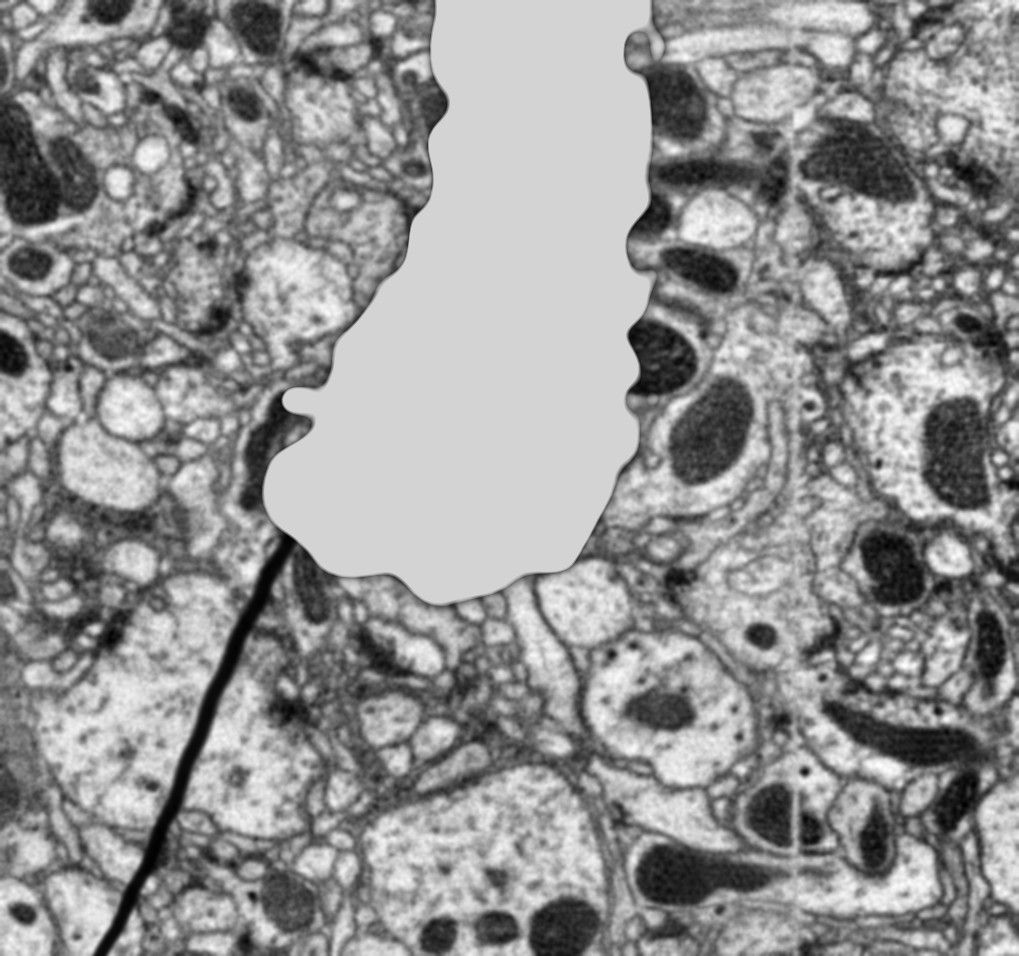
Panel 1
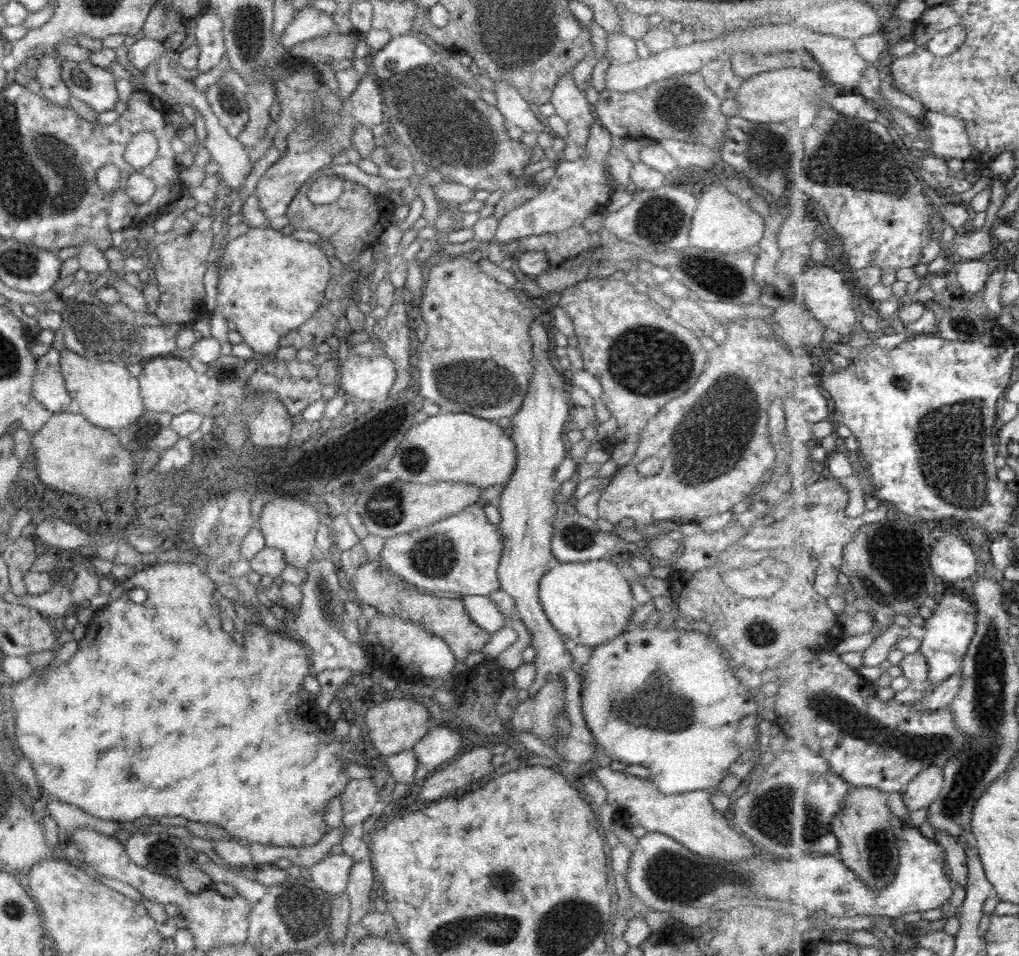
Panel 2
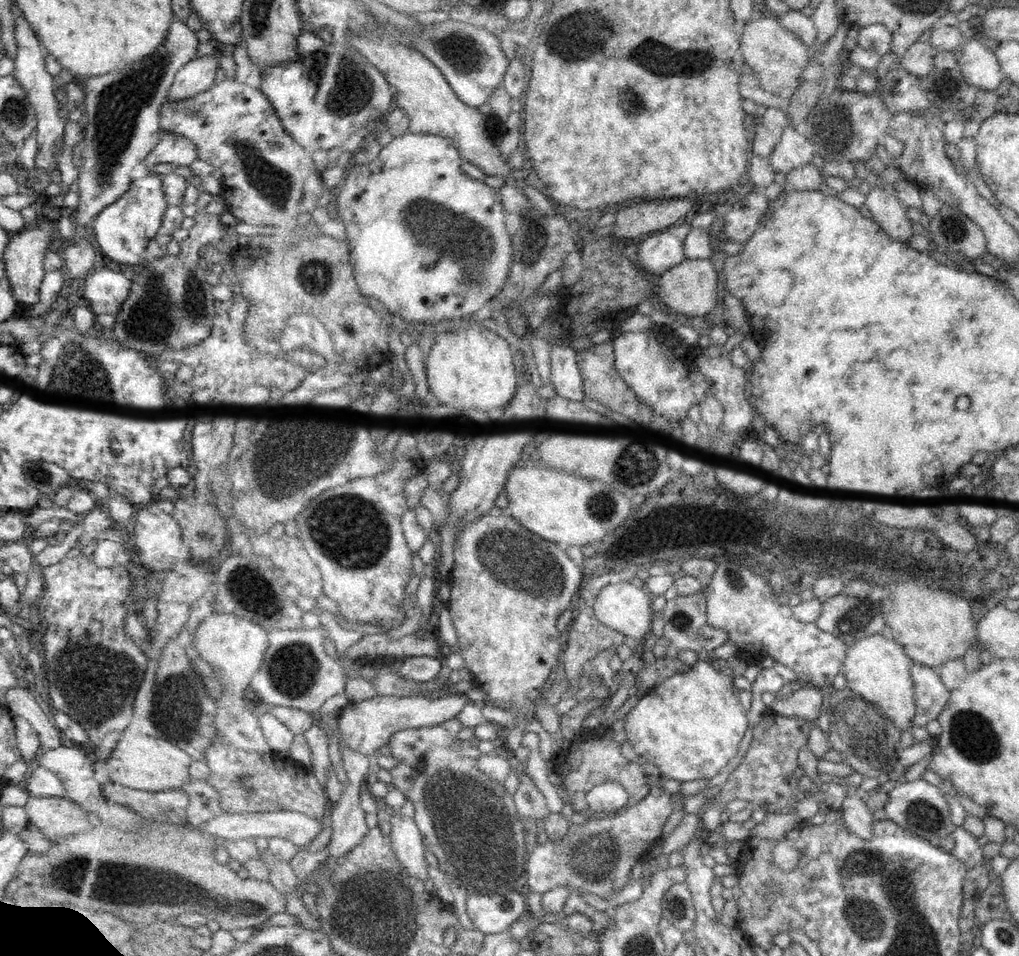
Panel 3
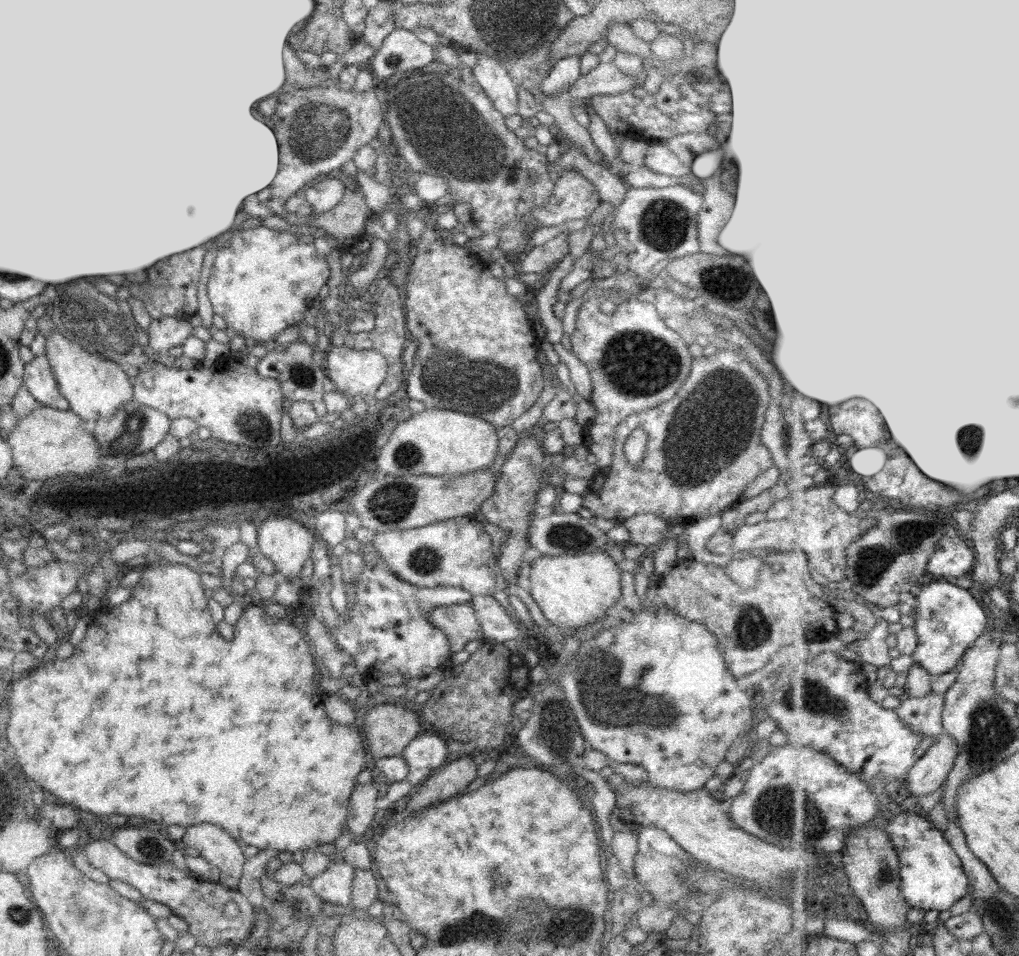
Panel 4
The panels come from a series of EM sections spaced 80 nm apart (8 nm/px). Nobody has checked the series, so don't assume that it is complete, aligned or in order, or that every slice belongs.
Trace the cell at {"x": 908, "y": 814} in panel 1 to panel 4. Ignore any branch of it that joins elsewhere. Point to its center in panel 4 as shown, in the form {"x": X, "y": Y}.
{"x": 933, "y": 771}

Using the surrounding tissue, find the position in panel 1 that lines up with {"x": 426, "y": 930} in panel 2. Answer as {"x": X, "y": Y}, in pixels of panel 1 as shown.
{"x": 416, "y": 925}

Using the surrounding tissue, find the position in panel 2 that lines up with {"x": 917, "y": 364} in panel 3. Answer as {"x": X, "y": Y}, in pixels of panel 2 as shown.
{"x": 154, "y": 719}

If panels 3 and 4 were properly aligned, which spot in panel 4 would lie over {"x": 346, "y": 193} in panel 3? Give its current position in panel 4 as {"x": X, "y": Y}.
{"x": 749, "y": 715}

